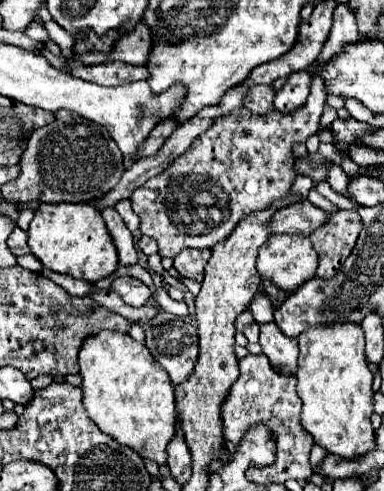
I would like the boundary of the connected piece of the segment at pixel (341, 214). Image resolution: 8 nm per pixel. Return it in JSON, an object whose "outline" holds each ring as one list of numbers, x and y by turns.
{"outline":[[337,209,327,213,327,221,315,229,309,239,319,255,317,277,331,279,353,251,363,221,357,211]]}

